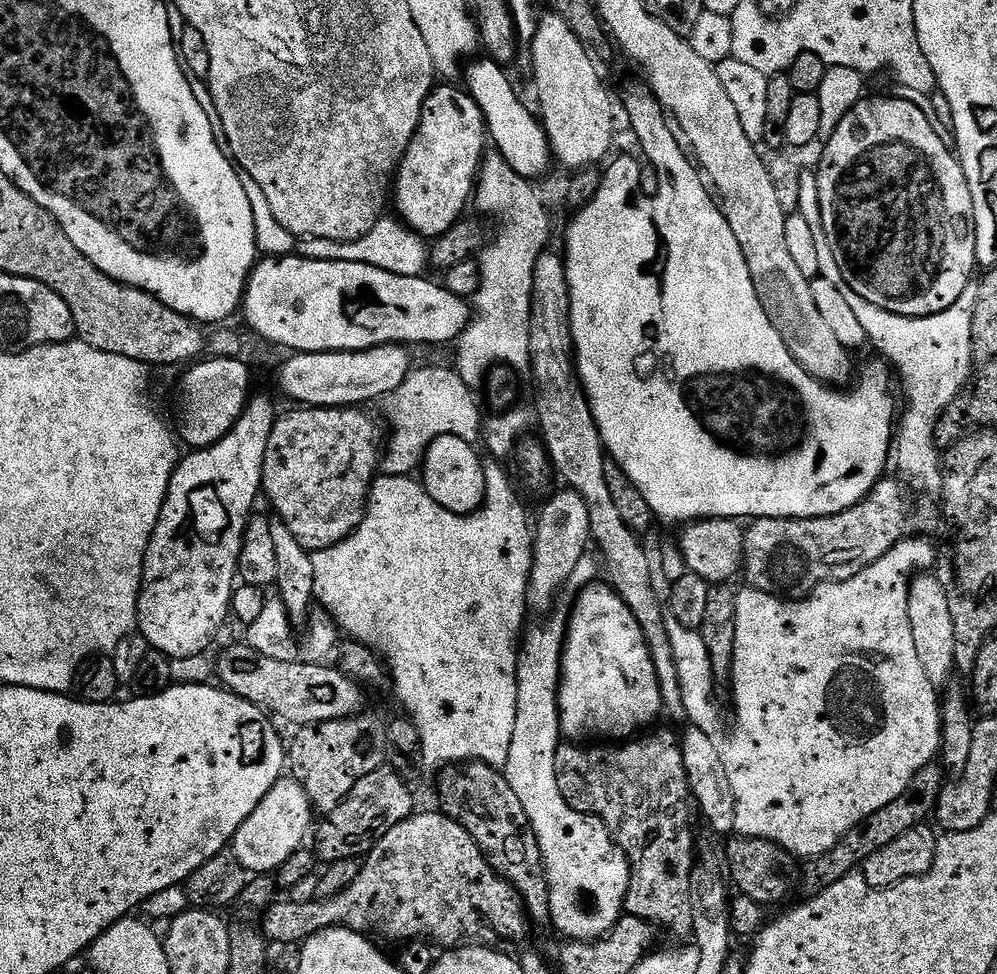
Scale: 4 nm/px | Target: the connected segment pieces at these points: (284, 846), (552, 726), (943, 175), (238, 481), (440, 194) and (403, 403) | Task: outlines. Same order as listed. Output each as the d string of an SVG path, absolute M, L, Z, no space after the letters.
M281 778L269 792L262 802L238 826L236 837L232 839L230 849L237 856L238 862L248 874L272 874L277 868L290 858L298 849L305 847L307 838L314 828L314 809L312 803L308 801L308 796L304 792L304 787L294 779Z
M553 611L541 624L523 633L516 658L516 685L518 686L518 710L514 722L514 738L510 742L508 761L503 774L510 782L510 790L518 794L522 810L526 810L528 824L534 830L540 853L544 859L544 873L550 890L551 927L557 928L568 940L595 942L620 921L625 911L624 899L632 877L632 864L628 853L616 843L616 837L596 816L587 816L568 805L568 799L558 786L556 773L556 749L562 737L558 731L558 693L560 691L560 661L564 658L564 638L568 631L567 611Z
M865 98L842 118L838 130L826 141L819 157L815 174L818 184L818 198L821 200L822 224L825 226L826 238L830 238L830 250L834 250L834 262L838 262L838 270L842 270L842 278L854 290L854 294L862 294L866 302L878 306L882 310L890 310L903 316L933 316L958 302L968 284L973 283L972 275L978 272L976 262L976 227L974 226L974 202L970 198L970 186L966 182L966 174L962 170L959 159L948 144L939 136L937 125L931 124L918 106L908 101L895 98L888 100L871 100Z
M253 395L230 432L217 444L189 451L172 472L162 514L158 514L158 526L154 526L150 546L144 555L136 623L139 635L148 640L149 649L161 652L173 661L202 655L219 634L220 627L230 620L244 531L254 515L252 507L256 504L256 495L259 497L262 492L266 446L277 419L278 411L271 398Z
M444 82L441 88L440 85L433 87L432 93L426 98L426 102L420 111L420 125L418 126L418 130L414 134L414 138L410 142L406 154L402 158L400 167L396 169L394 177L394 208L396 204L397 210L400 211L400 213L398 213L399 219L407 224L408 227L421 238L437 238L442 236L462 219L466 212L464 211L464 207L470 204L470 201L473 199L474 189L478 183L478 173L482 167L482 157L486 152L486 149L484 149L484 140L486 144L486 125L482 110L476 105L474 98L469 96L463 87L451 88L448 84L451 83Z
M451 367L420 368L408 373L395 393L387 397L392 437L387 437L379 471L385 476L407 476L421 467L428 448L438 438L453 436L473 446L482 440L482 415L473 389Z

